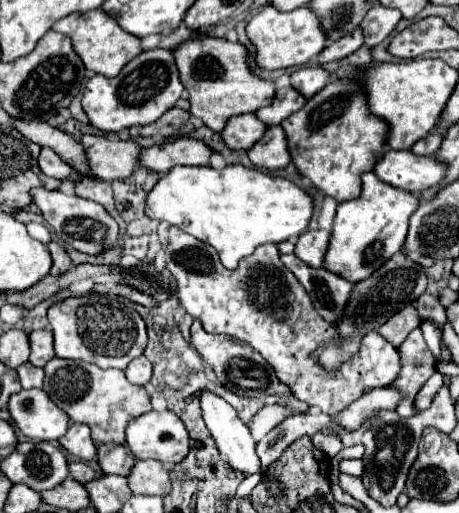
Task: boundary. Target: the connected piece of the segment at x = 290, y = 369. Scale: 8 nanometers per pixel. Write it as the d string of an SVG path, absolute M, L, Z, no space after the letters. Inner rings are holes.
M170 228L168 232L168 250L166 250L166 268L170 270L170 274L176 278L178 282L178 298L182 300L184 308L188 310L188 314L192 314L194 318L202 320L202 326L206 332L210 334L226 334L232 338L238 338L242 342L250 342L250 346L254 346L254 350L258 350L266 362L274 368L276 376L280 382L284 382L290 392L306 402L308 406L318 406L324 414L338 414L344 408L348 408L354 400L358 400L366 390L370 388L386 388L390 386L398 372L400 372L400 354L398 350L384 340L378 332L370 332L362 338L360 348L356 354L352 354L346 362L342 362L336 370L324 370L324 366L312 358L312 354L324 344L324 342L338 342L340 336L336 332L336 328L332 328L312 306L306 290L302 288L302 284L296 280L296 276L280 262L280 252L276 244L262 244L254 254L246 256L240 260L236 270L226 270L218 258L218 252L204 242L198 242L194 236L178 230L178 228ZM260 276L266 276L264 284L260 284ZM256 306L286 306L284 310L276 310L272 308L268 310L258 310Z

